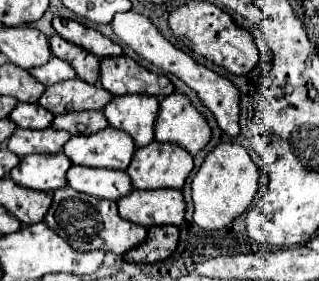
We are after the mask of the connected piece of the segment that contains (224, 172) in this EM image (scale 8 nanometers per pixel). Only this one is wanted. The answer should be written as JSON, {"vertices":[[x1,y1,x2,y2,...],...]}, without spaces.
{"vertices":[[221,142,217,144,201,168,197,170,191,190,193,190,193,204,195,204,195,214,193,222,201,228,225,228,229,226,239,214,243,214,255,192,257,192,257,178,259,178,259,168,247,154,247,150,239,144,233,142]]}

